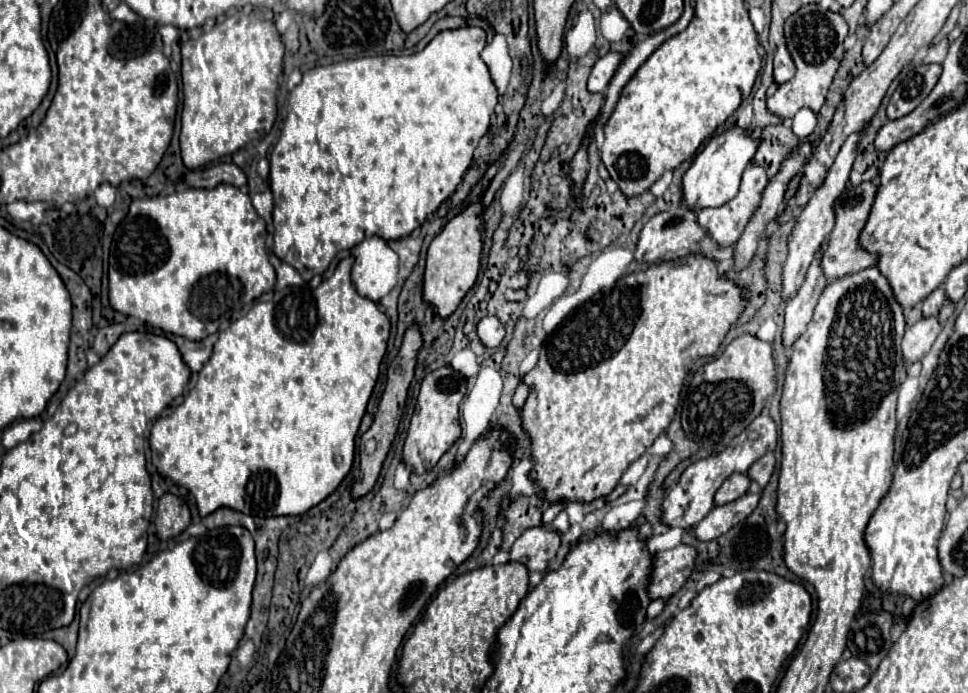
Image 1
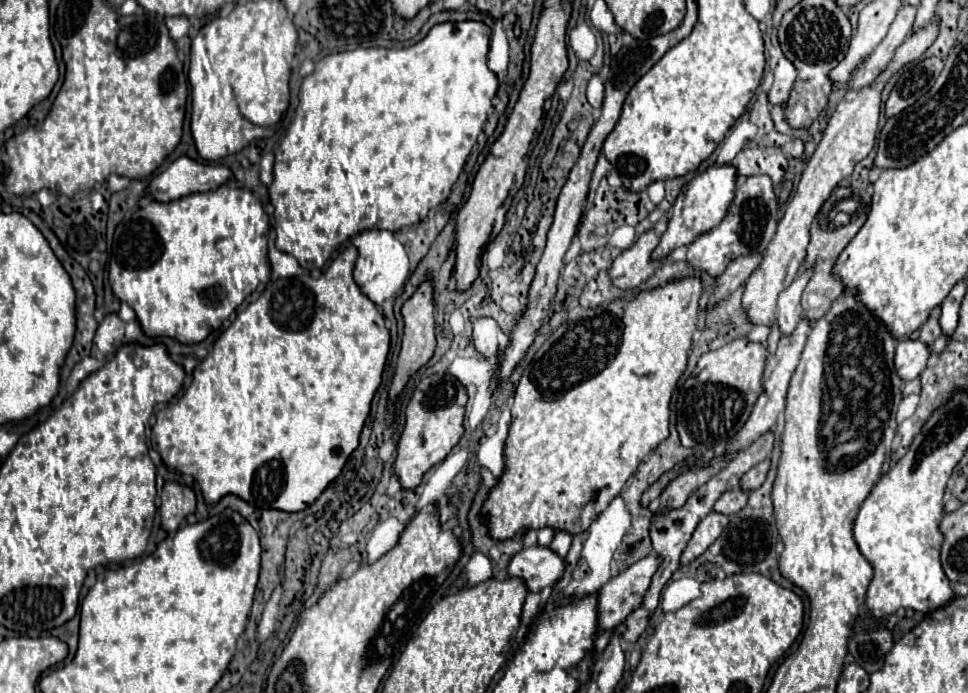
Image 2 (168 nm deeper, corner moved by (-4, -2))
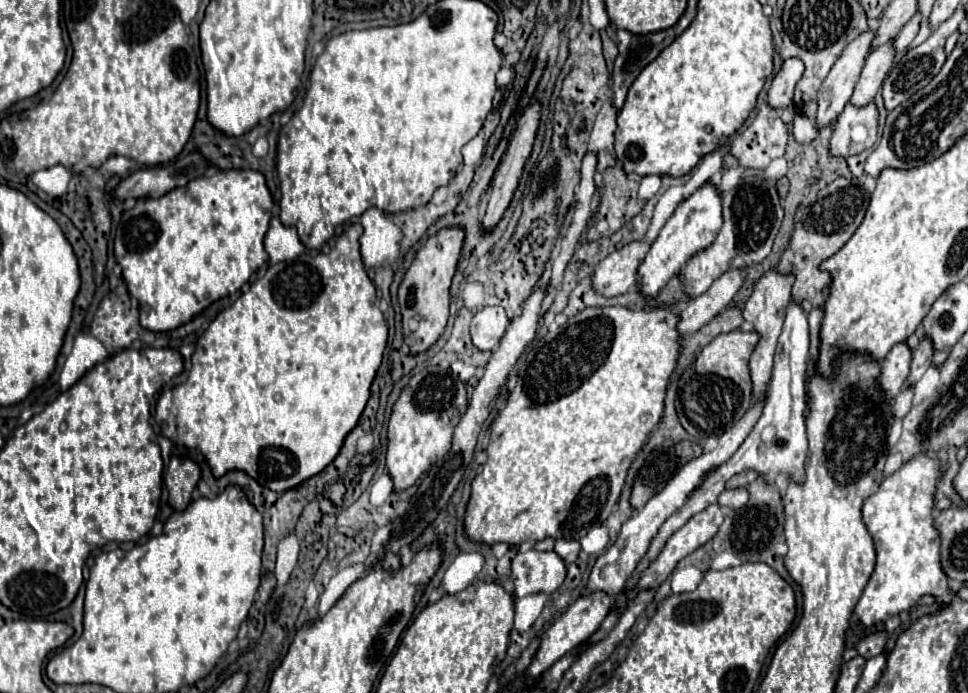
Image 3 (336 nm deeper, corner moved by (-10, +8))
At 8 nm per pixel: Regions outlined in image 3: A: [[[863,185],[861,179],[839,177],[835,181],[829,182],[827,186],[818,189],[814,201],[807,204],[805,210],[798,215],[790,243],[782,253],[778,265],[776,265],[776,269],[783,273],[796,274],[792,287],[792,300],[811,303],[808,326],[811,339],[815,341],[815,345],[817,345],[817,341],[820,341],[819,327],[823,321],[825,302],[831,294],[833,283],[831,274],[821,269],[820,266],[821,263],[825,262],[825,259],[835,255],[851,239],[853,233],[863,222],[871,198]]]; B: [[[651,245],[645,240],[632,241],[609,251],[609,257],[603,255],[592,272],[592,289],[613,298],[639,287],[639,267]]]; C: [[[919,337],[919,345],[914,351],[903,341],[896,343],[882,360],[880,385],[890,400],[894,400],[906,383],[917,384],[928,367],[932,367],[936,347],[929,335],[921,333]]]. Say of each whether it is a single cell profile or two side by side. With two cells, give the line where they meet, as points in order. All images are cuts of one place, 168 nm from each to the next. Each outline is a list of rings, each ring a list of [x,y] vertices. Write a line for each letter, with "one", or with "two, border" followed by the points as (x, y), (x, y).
A: one
B: one
C: two, border (914, 351), (910, 360), (910, 372), (906, 382)

